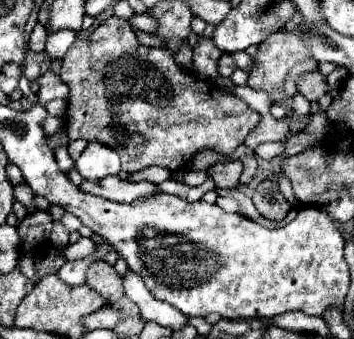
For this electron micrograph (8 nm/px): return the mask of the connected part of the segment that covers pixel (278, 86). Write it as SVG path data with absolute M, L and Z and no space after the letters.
M275 31L267 41L261 43L255 55L255 67L249 73L249 87L265 89L275 105L285 101L285 79L287 73L301 61L309 59L311 53L303 45L301 33L279 33Z

